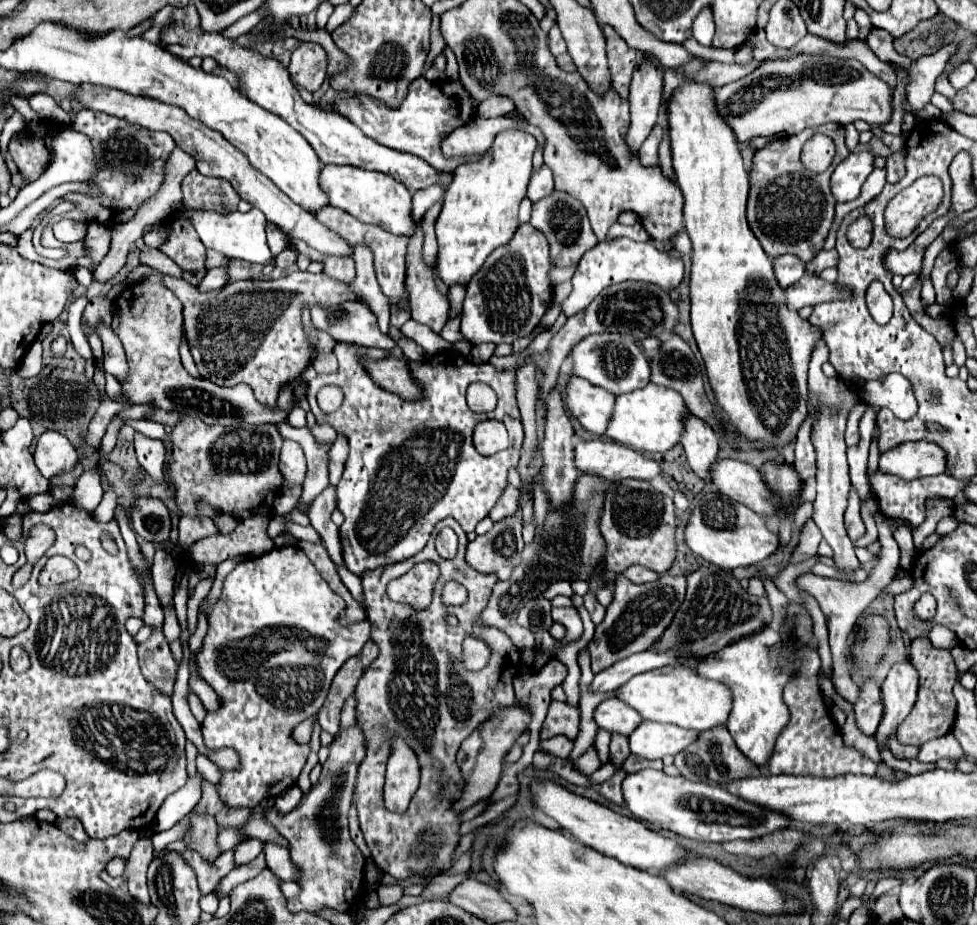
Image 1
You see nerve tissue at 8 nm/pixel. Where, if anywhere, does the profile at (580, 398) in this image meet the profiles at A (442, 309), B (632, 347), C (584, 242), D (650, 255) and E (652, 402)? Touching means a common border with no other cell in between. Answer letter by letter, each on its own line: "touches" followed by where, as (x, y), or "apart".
A: apart
B: touches (595, 384)
C: apart
D: apart
E: touches (610, 416)

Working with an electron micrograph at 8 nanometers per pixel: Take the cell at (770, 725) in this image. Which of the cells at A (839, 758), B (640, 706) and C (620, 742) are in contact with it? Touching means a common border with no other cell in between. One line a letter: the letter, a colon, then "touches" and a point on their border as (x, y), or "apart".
A: touches (784, 725)
B: touches (720, 682)
C: apart

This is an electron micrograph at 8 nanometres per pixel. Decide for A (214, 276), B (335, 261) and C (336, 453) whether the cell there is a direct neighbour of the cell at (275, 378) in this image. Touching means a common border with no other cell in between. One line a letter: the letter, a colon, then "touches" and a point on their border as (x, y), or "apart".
A: touches (210, 289)
B: touches (333, 279)
C: apart

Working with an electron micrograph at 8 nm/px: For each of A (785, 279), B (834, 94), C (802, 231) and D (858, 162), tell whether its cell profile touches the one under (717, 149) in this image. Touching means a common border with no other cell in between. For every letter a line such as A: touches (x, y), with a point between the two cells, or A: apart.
A: touches (775, 276)
B: touches (725, 119)
C: touches (748, 223)
D: apart

